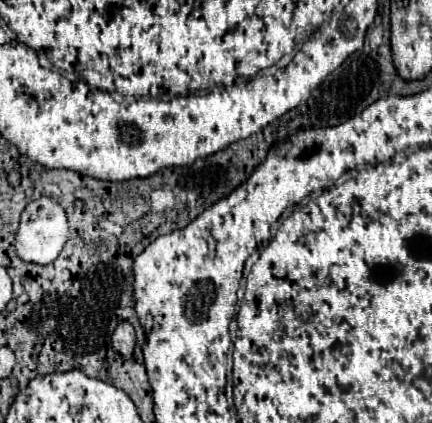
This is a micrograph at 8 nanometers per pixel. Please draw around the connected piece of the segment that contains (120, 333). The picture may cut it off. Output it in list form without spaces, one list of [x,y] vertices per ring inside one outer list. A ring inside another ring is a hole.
[[[120,322],[112,334],[112,346],[118,354],[122,354],[124,358],[130,358],[134,352],[134,344],[136,344],[136,334],[134,334],[134,326],[130,322]]]

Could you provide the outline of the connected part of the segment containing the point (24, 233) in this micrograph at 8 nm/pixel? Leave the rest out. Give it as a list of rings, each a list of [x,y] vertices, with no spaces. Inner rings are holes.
[[[42,196],[24,208],[20,218],[20,228],[16,234],[16,254],[24,262],[34,262],[34,264],[54,262],[60,250],[64,248],[66,240],[68,240],[68,220],[64,208],[58,202],[54,202],[48,196]]]

